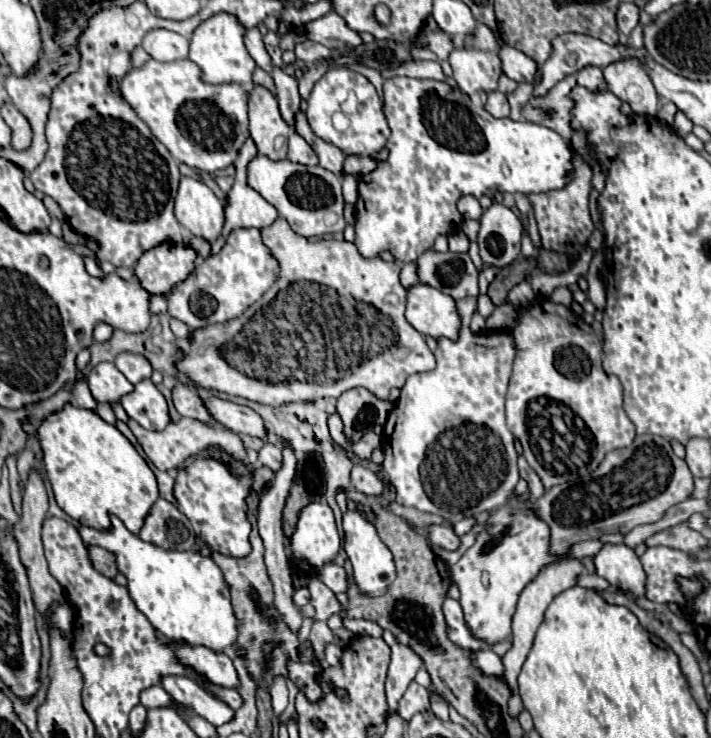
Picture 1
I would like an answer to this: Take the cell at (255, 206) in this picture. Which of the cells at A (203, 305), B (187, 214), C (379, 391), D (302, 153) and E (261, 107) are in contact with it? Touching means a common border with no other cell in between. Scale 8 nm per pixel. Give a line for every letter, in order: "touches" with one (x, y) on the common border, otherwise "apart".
A: touches (228, 235)
B: touches (223, 226)
C: touches (269, 225)
D: apart
E: touches (254, 144)

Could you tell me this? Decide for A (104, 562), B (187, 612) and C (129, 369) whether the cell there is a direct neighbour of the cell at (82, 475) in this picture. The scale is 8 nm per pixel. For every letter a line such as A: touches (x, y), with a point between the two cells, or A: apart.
A: apart
B: touches (111, 526)
C: apart

